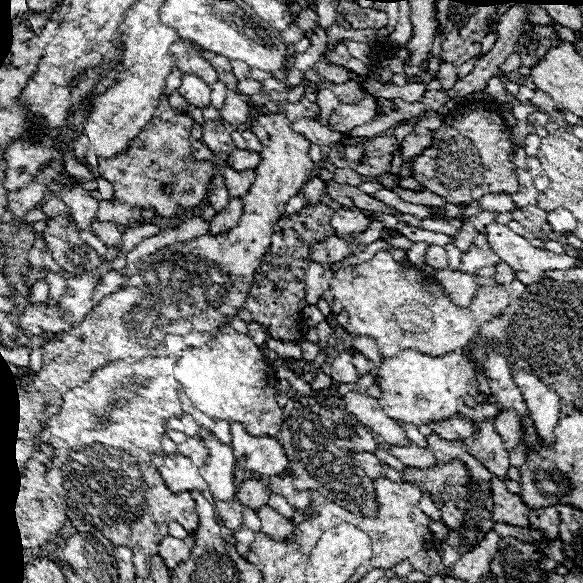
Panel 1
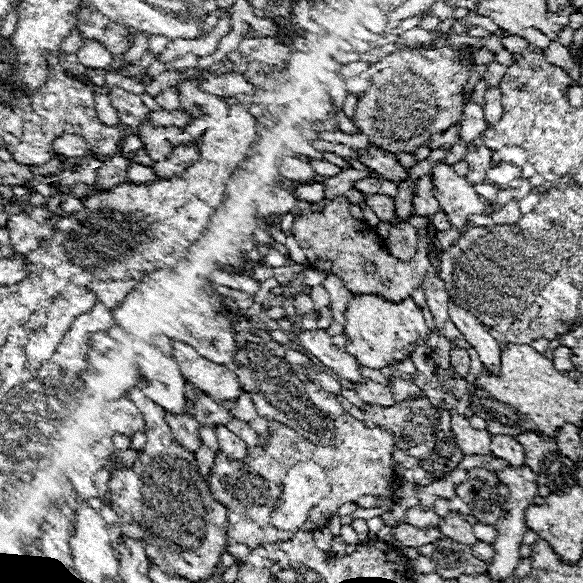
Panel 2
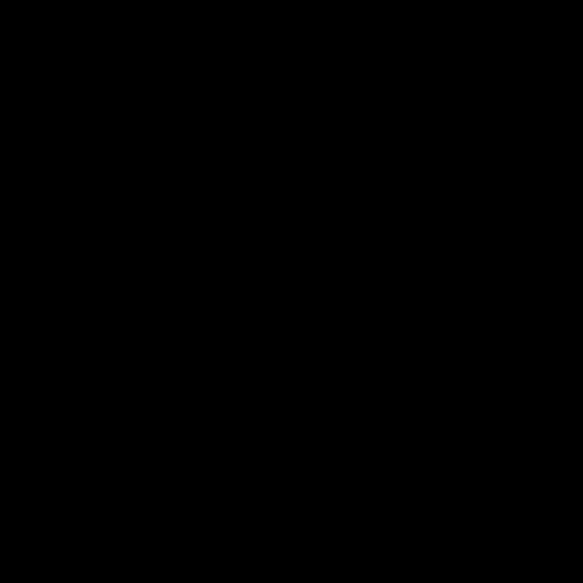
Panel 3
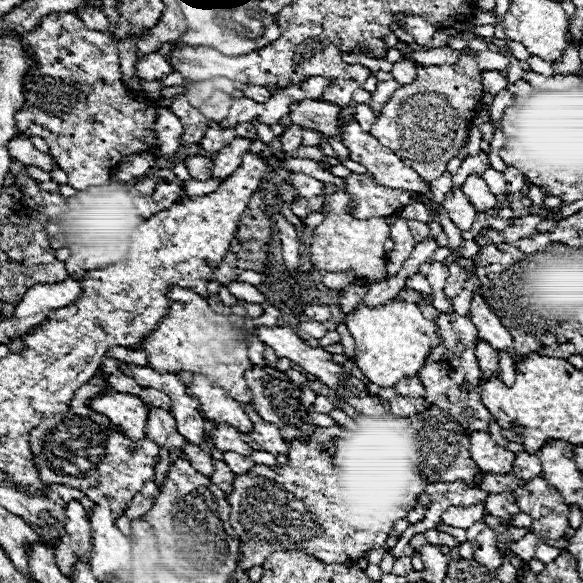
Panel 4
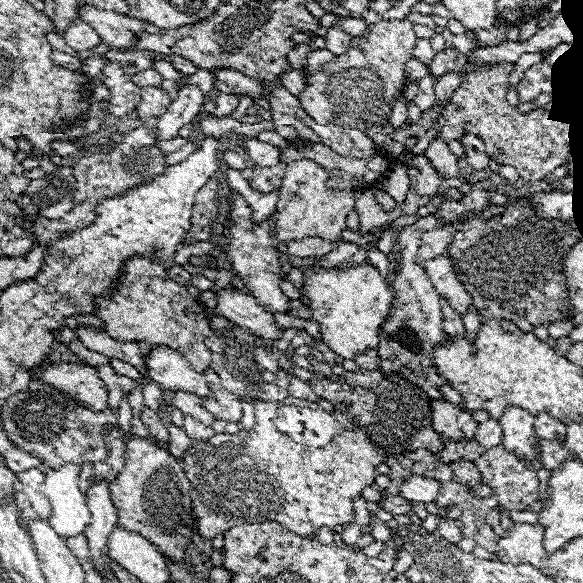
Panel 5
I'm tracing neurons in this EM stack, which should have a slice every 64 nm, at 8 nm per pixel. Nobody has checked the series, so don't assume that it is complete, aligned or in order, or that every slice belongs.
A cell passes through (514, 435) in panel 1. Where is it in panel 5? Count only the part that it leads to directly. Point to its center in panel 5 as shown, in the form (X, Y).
(452, 323)

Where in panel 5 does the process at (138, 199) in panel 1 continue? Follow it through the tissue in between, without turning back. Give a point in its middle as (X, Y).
(1, 65)

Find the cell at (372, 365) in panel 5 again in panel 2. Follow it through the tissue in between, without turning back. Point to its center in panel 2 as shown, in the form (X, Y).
(407, 369)

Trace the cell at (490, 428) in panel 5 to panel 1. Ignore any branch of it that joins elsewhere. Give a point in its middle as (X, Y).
(548, 520)

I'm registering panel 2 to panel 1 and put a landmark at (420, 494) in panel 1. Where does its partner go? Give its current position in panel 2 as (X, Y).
(386, 437)

